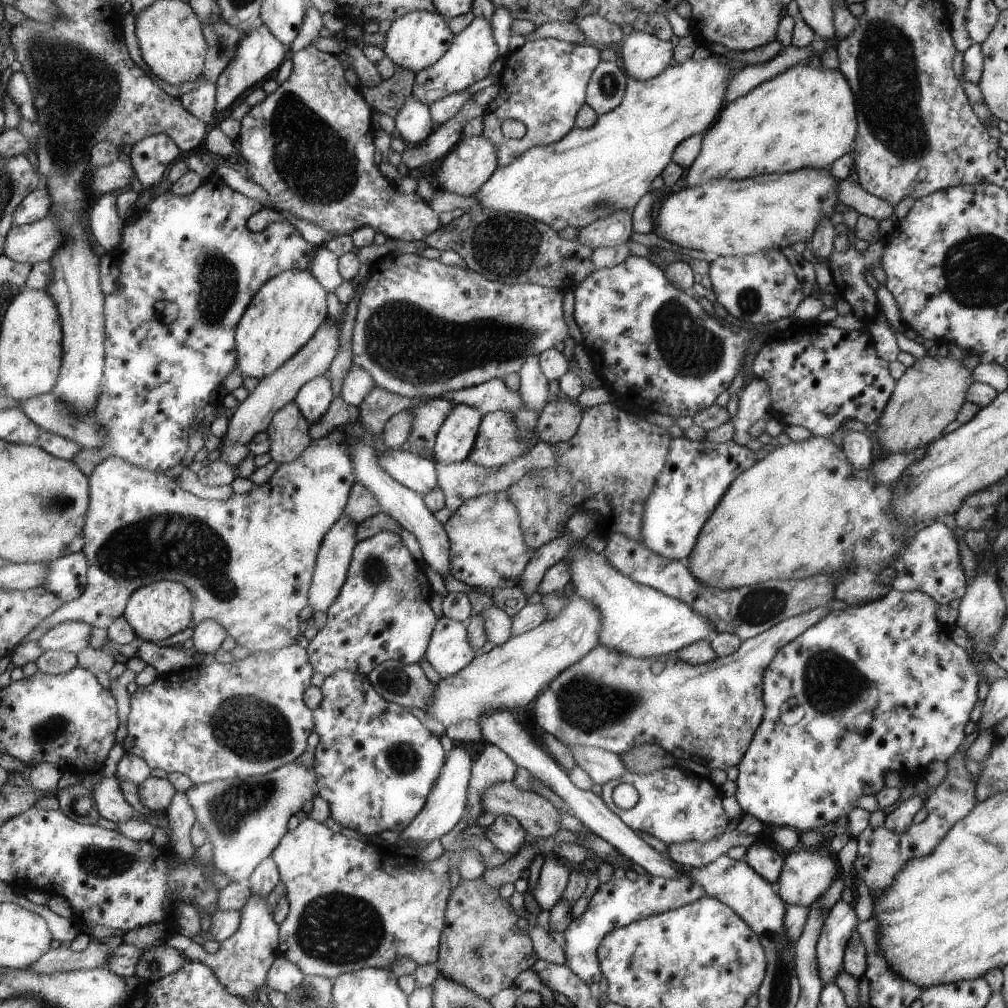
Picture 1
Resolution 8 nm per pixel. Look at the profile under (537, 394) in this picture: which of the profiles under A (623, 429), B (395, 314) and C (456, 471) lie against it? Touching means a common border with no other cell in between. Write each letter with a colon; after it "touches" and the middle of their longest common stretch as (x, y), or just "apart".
A: apart
B: touches (525, 359)
C: apart

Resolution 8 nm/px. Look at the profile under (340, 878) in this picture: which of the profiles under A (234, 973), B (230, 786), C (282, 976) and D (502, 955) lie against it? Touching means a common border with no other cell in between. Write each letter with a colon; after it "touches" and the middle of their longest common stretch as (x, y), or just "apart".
A: touches (279, 940)
B: touches (279, 843)
C: touches (293, 963)
D: touches (444, 927)

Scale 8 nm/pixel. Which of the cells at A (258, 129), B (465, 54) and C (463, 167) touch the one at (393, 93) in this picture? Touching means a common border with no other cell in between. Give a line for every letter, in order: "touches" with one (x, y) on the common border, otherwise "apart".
A: touches (366, 100)
B: touches (414, 83)
C: apart

